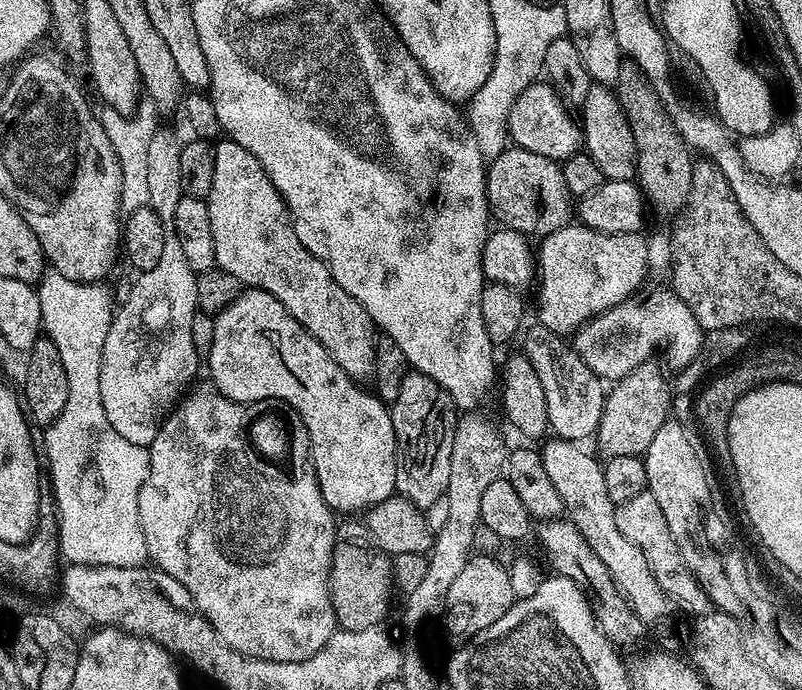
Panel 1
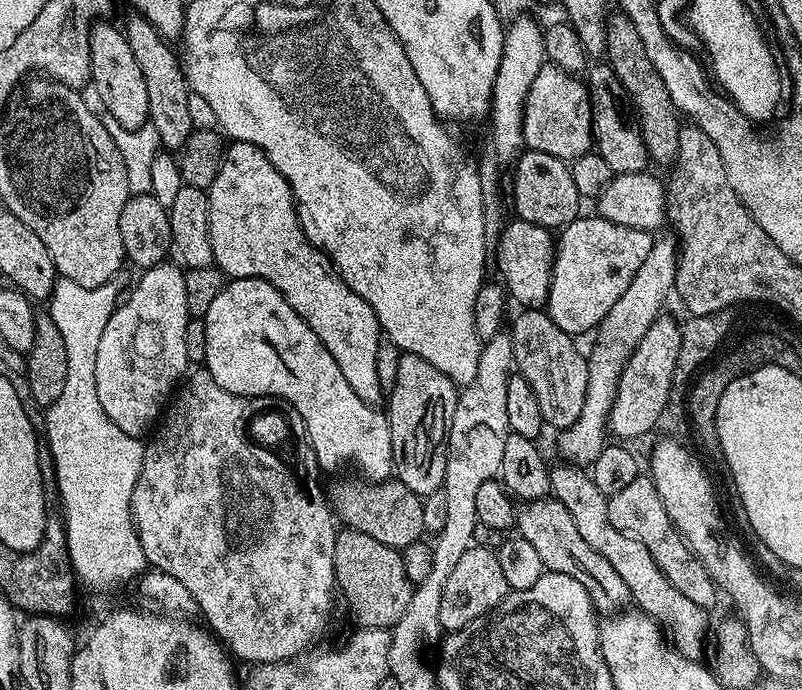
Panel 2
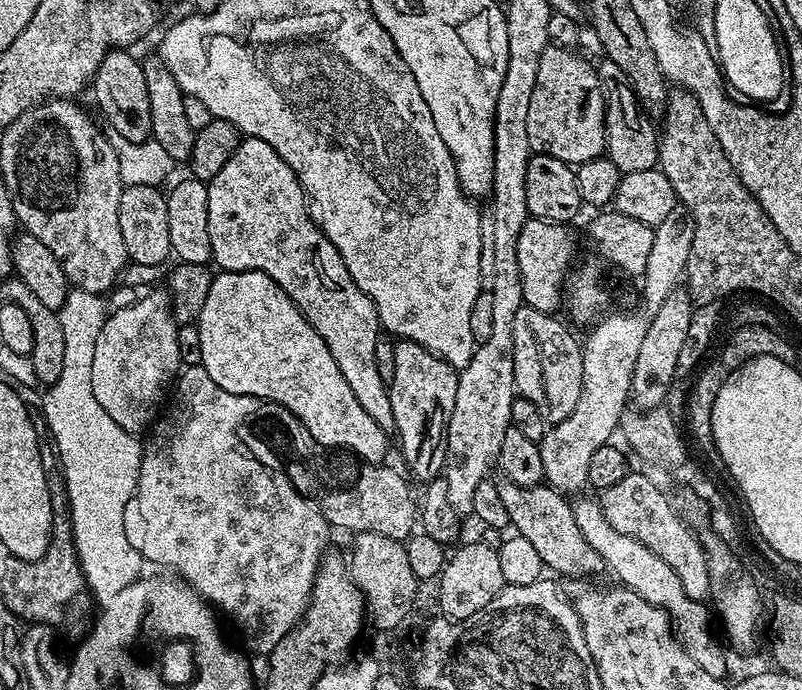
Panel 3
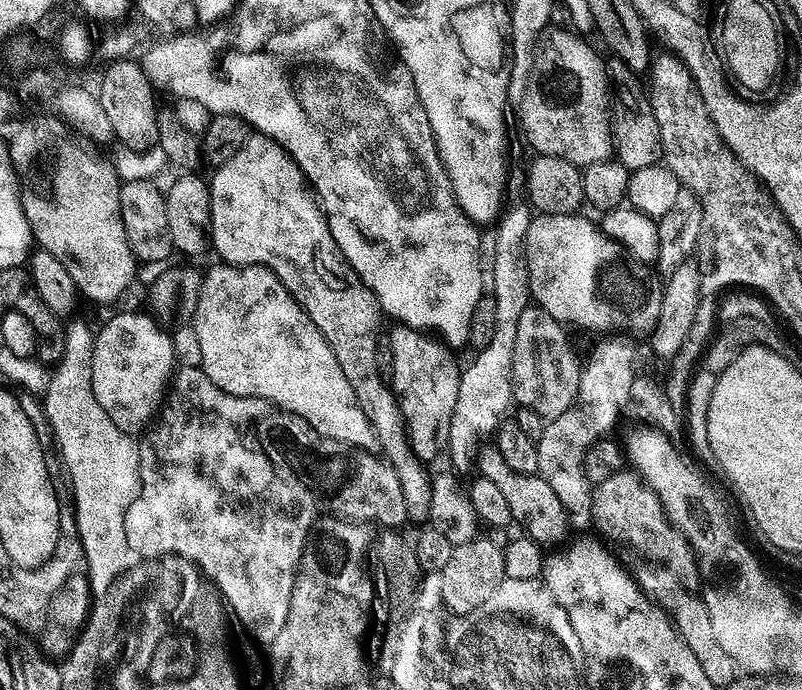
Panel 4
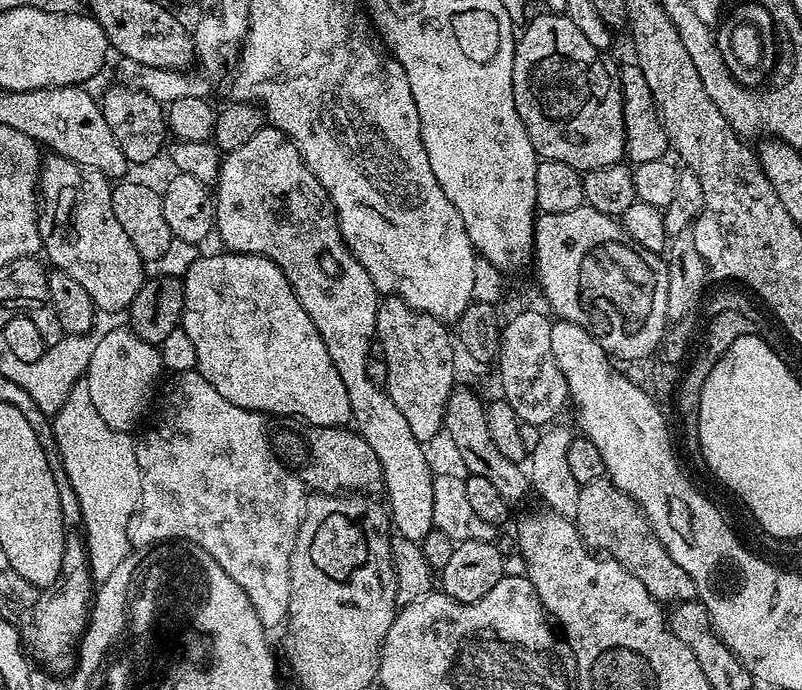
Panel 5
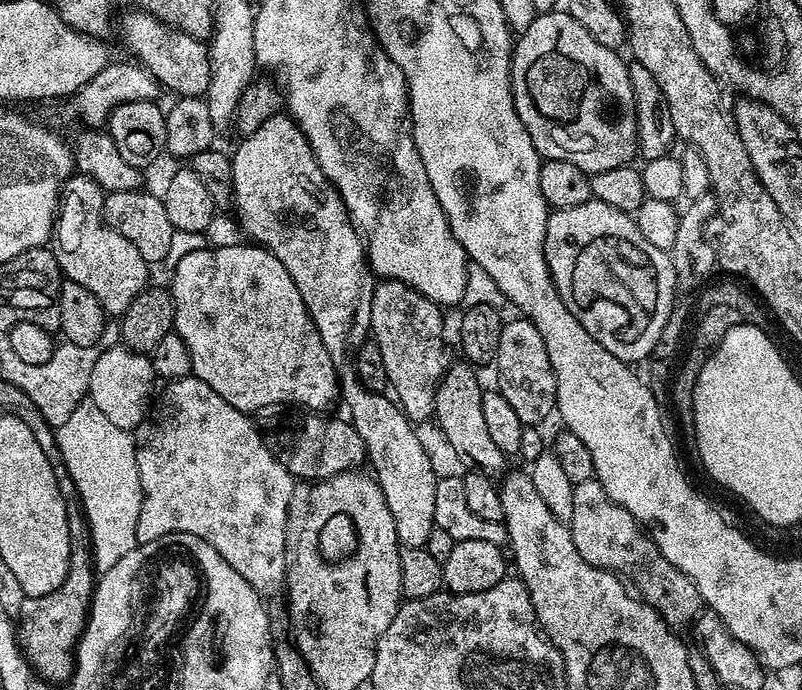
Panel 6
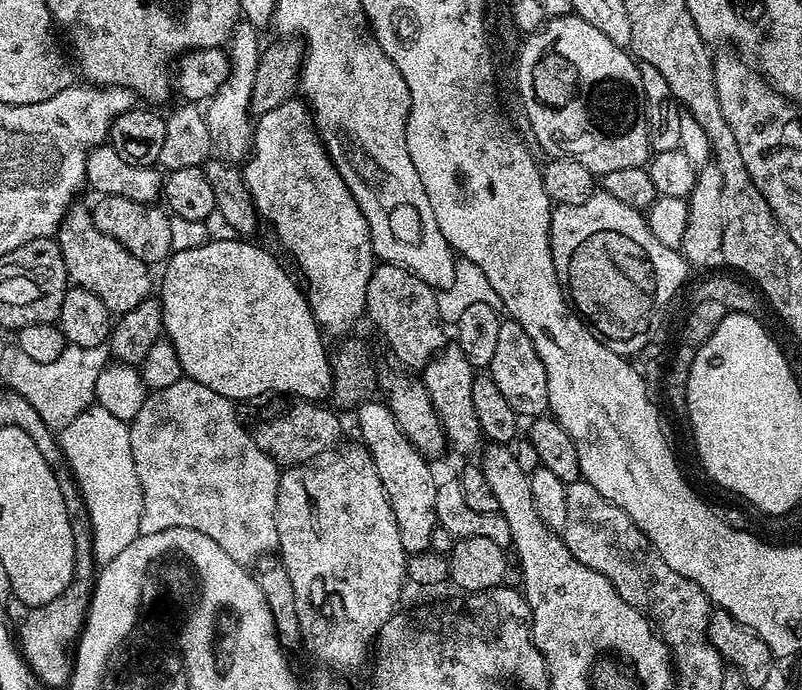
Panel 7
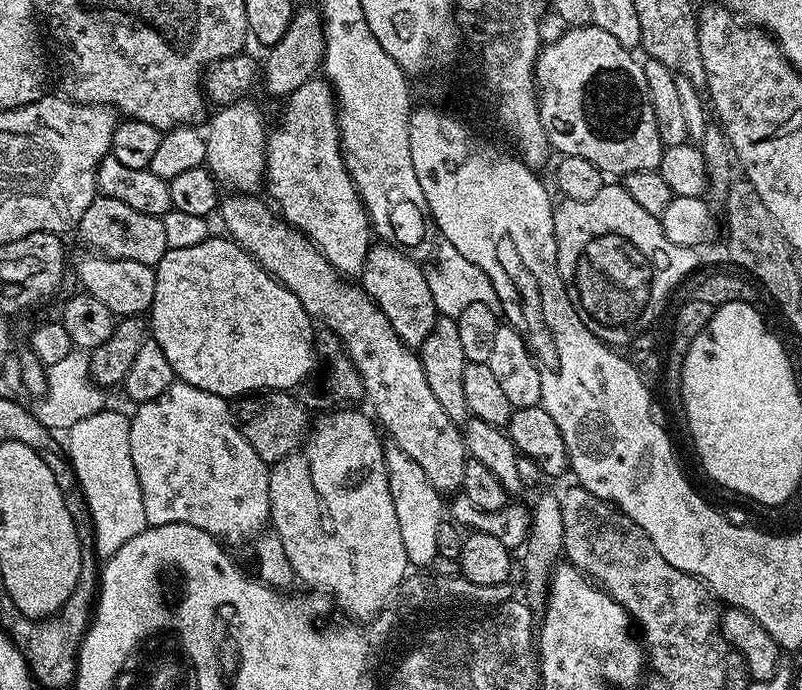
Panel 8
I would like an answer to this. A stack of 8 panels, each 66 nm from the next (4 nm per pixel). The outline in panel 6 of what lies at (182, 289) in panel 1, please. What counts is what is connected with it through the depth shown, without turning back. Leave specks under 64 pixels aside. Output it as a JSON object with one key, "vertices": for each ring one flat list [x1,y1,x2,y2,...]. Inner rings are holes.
{"vertices":[[122,344,103,349,92,376,90,376,88,398,102,411,110,424,133,431,147,416,151,405,156,375,151,359,145,353,132,352]]}

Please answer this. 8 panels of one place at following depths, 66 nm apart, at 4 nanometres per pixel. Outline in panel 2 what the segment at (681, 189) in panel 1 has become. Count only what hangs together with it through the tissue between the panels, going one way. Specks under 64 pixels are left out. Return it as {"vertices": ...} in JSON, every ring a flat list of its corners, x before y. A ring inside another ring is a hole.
{"vertices":[[612,14,608,18,608,29,606,30,606,63,618,74,618,82,622,82,624,94,628,97,631,111,635,113,634,119,640,125,640,133,646,142,648,159,653,165,668,164,675,165,678,154,678,138,682,127,681,117,678,115,674,102,670,98,670,90,666,90,666,82,658,78,658,70,654,70,654,62,650,62,650,54,646,54,646,46,640,37,640,30,629,16,623,14]]}

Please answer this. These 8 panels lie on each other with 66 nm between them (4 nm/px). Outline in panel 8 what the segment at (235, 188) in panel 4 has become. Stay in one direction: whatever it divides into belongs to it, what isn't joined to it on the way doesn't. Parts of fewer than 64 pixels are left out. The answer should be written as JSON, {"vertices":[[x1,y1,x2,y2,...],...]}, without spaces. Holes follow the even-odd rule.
{"vertices":[[313,78,302,82,286,98,288,104,280,116,280,125,276,132,269,131,268,163,266,165,266,192,272,195,271,203,278,209,279,215,292,228,297,228,315,244,316,249,336,267,345,278,359,277,364,269,366,254,374,244,374,229,368,219,368,212,360,200,358,190,344,165,344,154,340,150,340,129,338,127,338,109,334,103,332,85,324,78],[395,446,385,447,384,461,390,482,390,498,394,498,394,514,398,514,398,530,402,533,402,547,406,549,409,565,424,570,435,565,438,556,438,526,446,516,446,500,426,478,422,466,406,454,406,450]]}

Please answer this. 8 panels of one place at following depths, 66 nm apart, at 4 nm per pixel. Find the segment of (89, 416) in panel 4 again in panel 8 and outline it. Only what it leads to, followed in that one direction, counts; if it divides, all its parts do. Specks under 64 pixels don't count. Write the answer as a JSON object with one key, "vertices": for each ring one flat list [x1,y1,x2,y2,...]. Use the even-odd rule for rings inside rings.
{"vertices":[[108,410,83,418,66,432,68,450,66,457,76,472,77,481,84,492,92,525,96,531,96,555,107,558,114,555,130,538,146,527,146,510,142,510,142,490,138,486,138,474,134,470,134,458,130,458,131,419,111,416]]}

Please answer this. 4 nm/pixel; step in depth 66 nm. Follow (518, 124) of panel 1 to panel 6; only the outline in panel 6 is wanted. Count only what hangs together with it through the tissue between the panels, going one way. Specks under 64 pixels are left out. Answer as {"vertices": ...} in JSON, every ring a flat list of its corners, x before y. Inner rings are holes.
{"vertices":[[566,10,536,15,529,29,519,33,512,50,512,97,518,118,530,134,530,142,544,160,574,162,586,173,614,170,614,166,632,164,638,156,636,139,636,103,626,60,614,48,602,46]]}

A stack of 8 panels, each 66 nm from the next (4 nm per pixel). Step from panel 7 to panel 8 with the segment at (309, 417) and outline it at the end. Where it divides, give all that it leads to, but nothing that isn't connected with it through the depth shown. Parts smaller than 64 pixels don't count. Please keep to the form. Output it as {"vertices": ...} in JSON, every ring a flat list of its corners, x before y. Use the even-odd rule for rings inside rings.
{"vertices":[[272,390,267,394,249,394,235,405,234,415,238,421,240,433,248,439,250,446,270,466,296,451,310,431,309,409,288,390]]}

